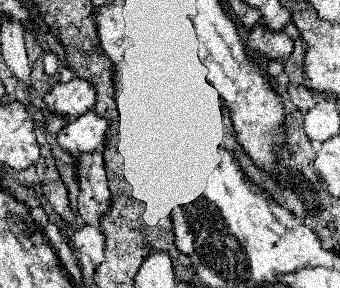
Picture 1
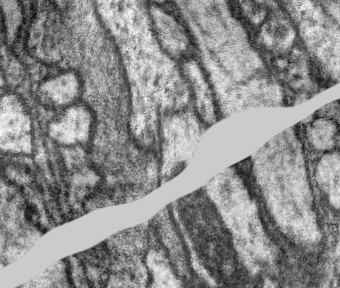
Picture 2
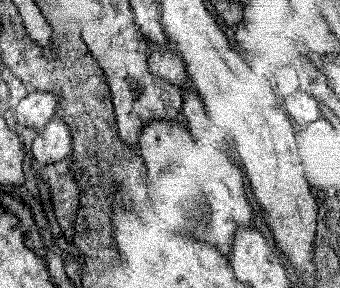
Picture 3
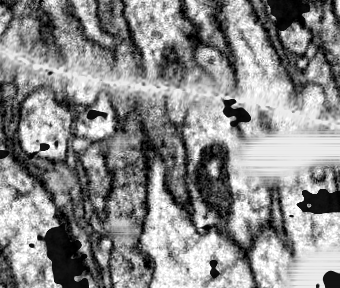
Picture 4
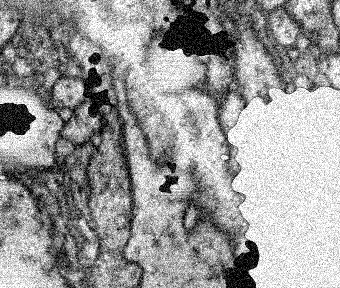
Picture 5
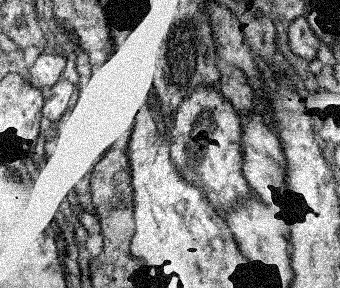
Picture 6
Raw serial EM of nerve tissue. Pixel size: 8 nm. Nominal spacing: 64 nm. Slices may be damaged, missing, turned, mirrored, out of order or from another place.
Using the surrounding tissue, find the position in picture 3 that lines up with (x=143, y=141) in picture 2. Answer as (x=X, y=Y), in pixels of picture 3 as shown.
(x=127, y=150)

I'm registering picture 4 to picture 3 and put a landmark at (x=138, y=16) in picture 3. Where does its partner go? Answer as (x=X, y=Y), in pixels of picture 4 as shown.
(x=182, y=3)

